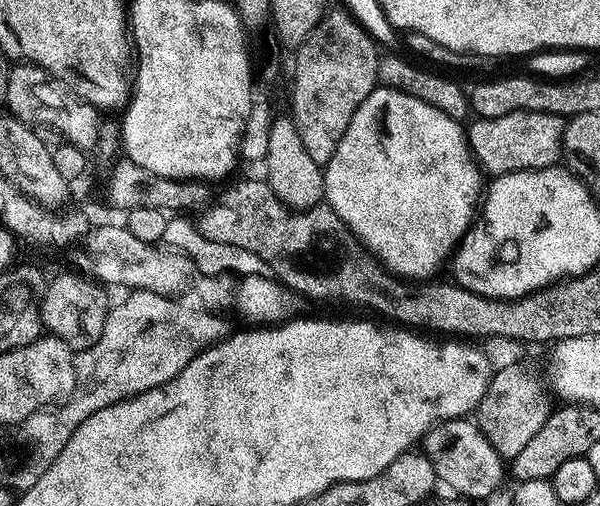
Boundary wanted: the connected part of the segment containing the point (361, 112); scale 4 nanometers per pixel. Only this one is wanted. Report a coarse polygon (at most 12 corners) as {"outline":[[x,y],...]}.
{"outline":[[377,86],[323,164],[327,206],[428,281],[478,215],[461,120]]}

